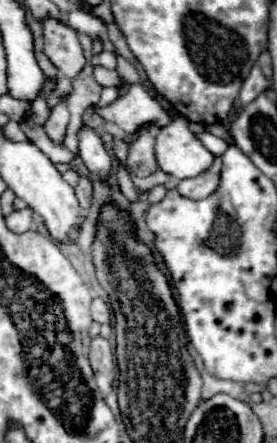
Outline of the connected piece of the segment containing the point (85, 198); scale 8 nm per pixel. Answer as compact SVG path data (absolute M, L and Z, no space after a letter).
M78 172L78 176L80 176L80 180L78 180L78 186L76 186L76 196L80 200L80 206L84 210L88 210L90 204L92 204L92 182L88 180L88 176L84 176L80 172Z

